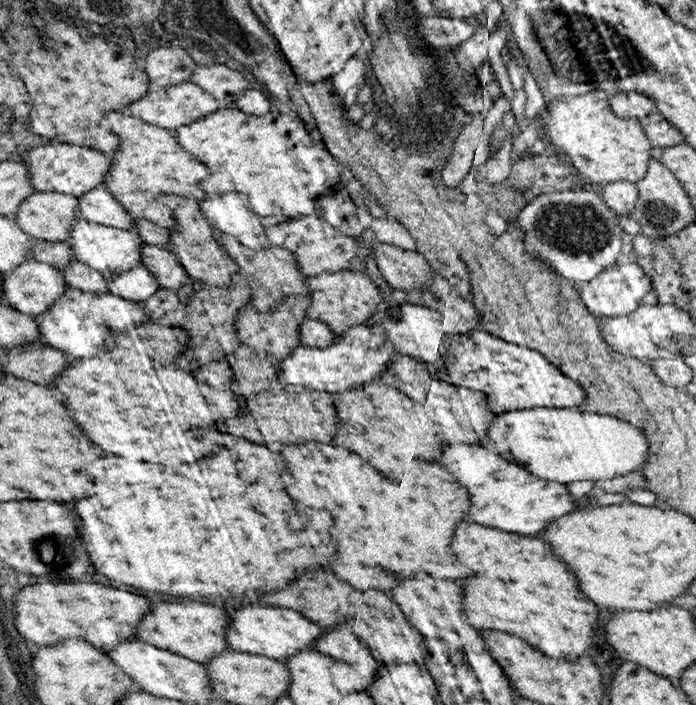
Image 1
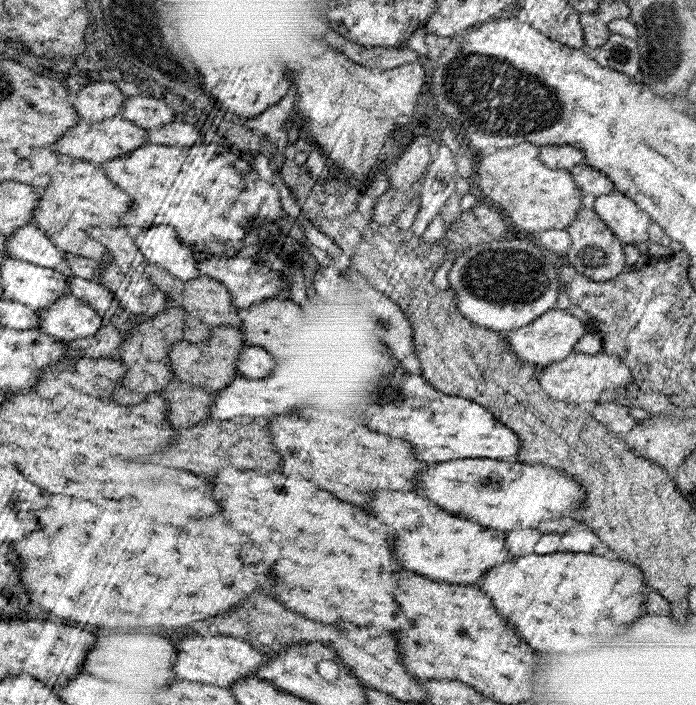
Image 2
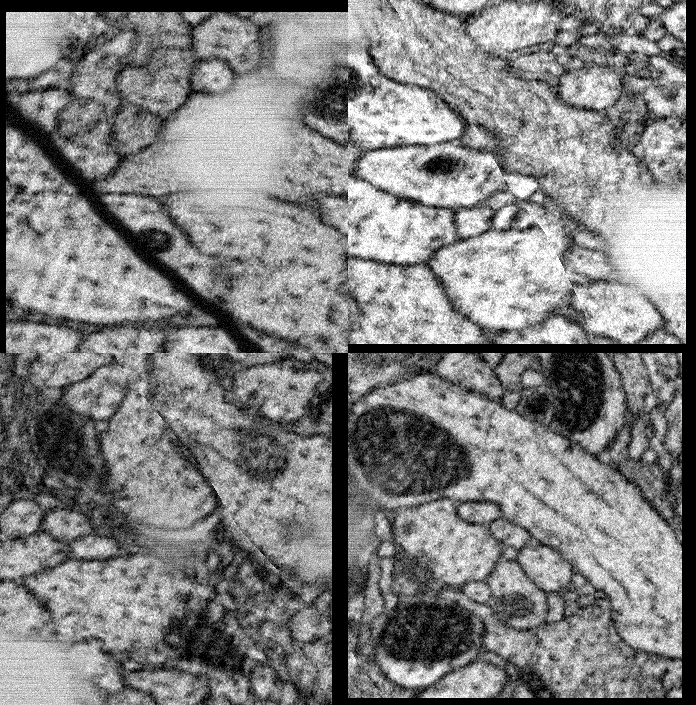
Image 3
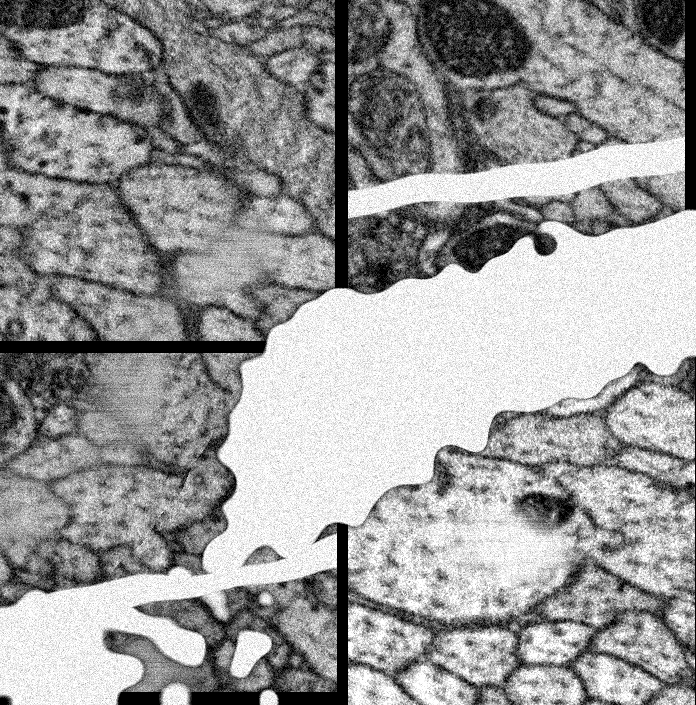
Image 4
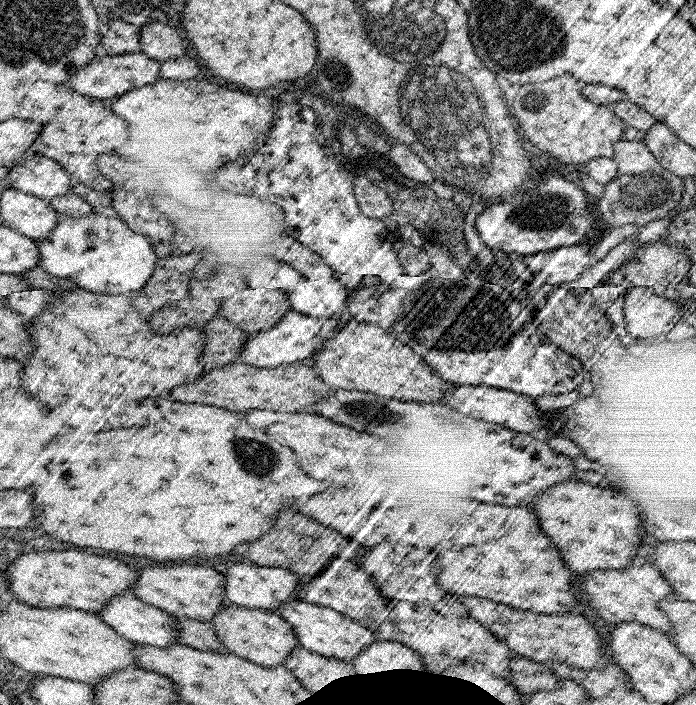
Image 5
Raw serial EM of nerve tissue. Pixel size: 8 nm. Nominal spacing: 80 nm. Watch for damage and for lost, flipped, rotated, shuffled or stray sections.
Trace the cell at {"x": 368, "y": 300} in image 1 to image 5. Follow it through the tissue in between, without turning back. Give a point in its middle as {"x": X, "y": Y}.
{"x": 317, "y": 270}

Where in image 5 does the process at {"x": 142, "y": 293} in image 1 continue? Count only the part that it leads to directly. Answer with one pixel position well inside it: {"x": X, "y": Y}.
{"x": 102, "y": 256}

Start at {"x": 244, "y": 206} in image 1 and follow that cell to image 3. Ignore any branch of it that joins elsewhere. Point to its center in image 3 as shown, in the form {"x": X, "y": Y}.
{"x": 87, "y": 659}

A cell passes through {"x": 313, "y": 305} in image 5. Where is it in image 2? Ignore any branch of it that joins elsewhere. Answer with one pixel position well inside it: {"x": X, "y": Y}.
{"x": 255, "y": 362}

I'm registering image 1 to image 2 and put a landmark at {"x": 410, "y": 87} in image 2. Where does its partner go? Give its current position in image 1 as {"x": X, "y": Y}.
{"x": 473, "y": 62}

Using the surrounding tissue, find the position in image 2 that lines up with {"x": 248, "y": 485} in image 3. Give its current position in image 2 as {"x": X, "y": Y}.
{"x": 331, "y": 111}

